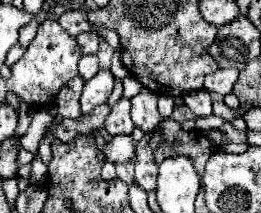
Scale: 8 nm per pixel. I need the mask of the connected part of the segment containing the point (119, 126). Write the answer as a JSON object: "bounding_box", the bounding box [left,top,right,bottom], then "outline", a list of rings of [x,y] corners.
{"bounding_box":[105,98,135,134],"outline":[[[121,98],[113,108],[111,108],[111,114],[107,116],[105,120],[105,130],[109,134],[131,134],[135,124],[129,116],[129,108],[131,108],[131,102],[127,98]]]}

